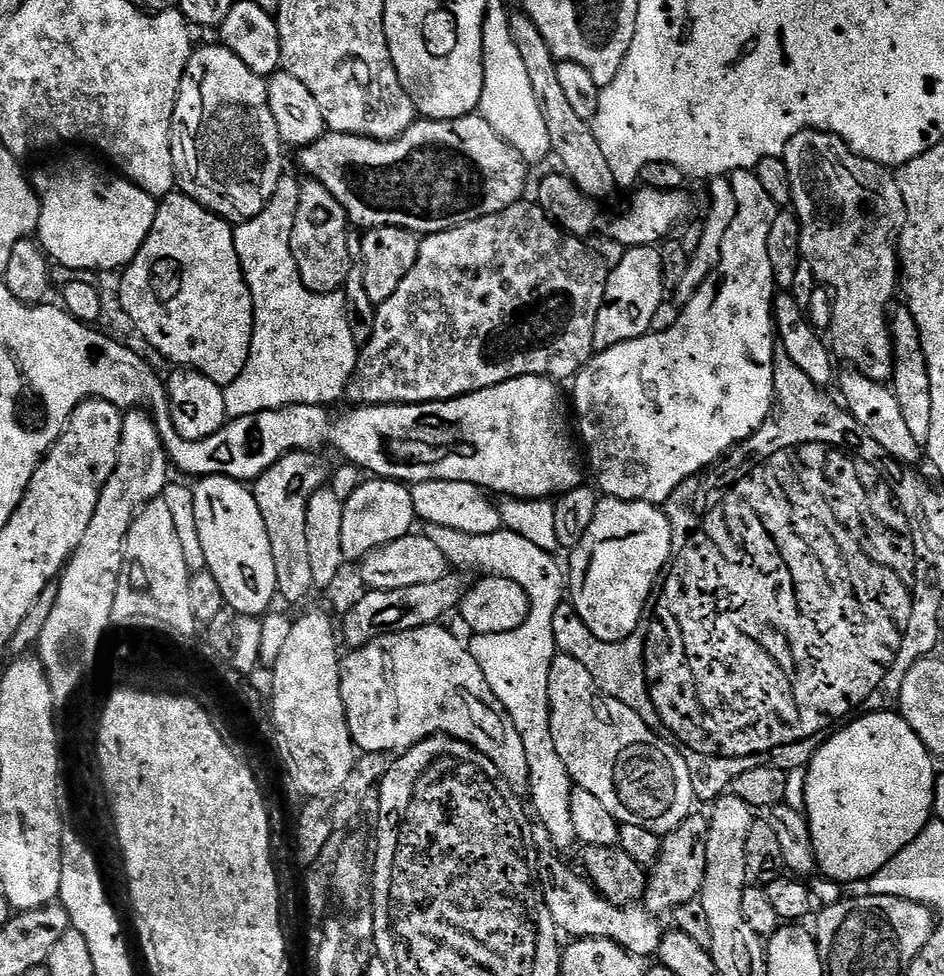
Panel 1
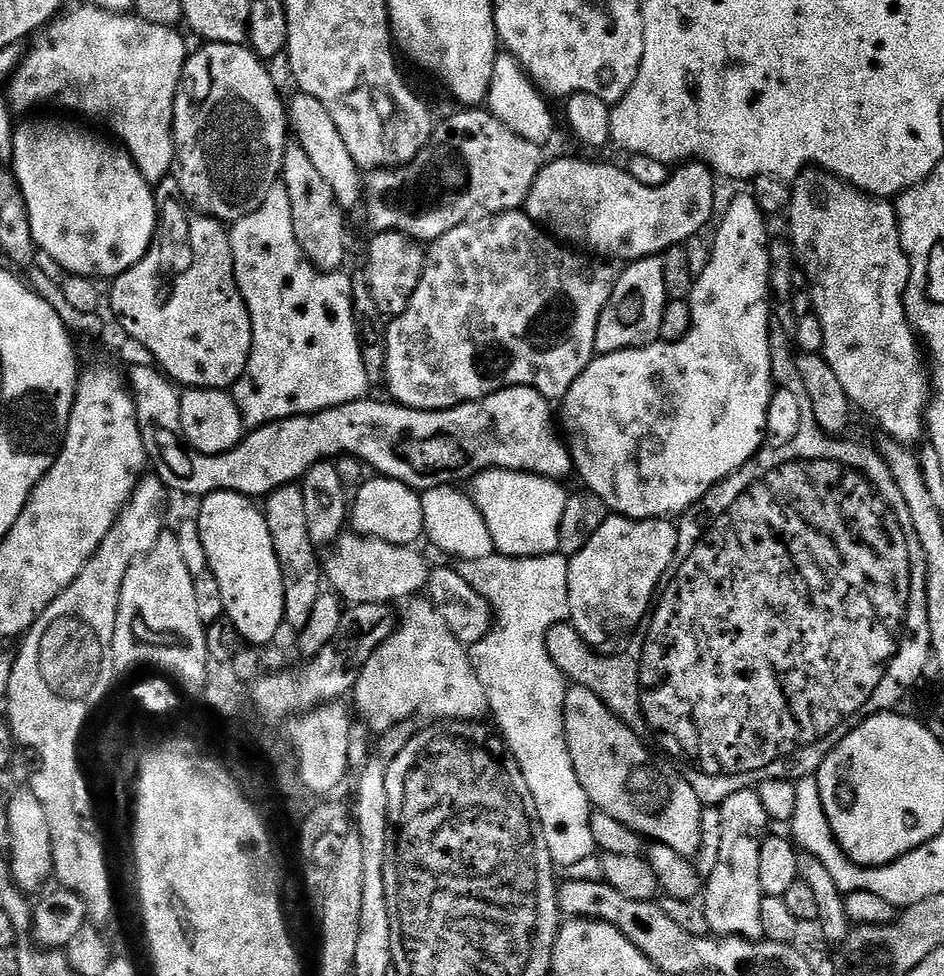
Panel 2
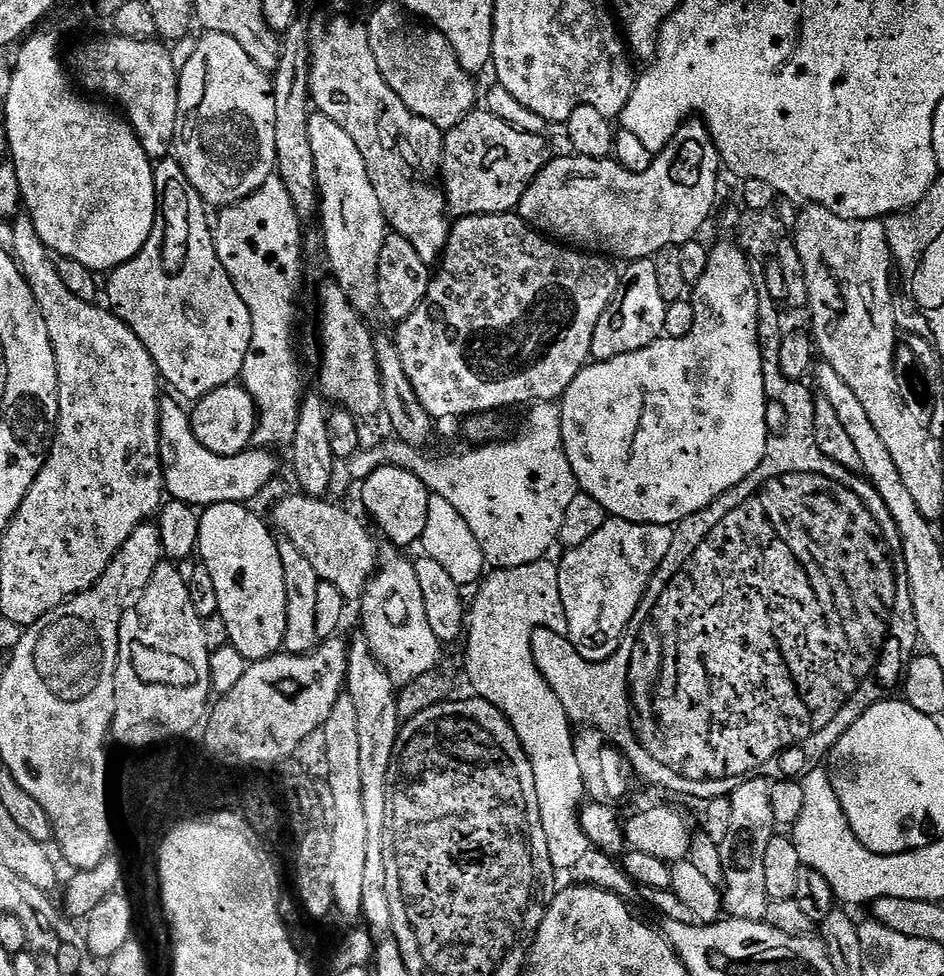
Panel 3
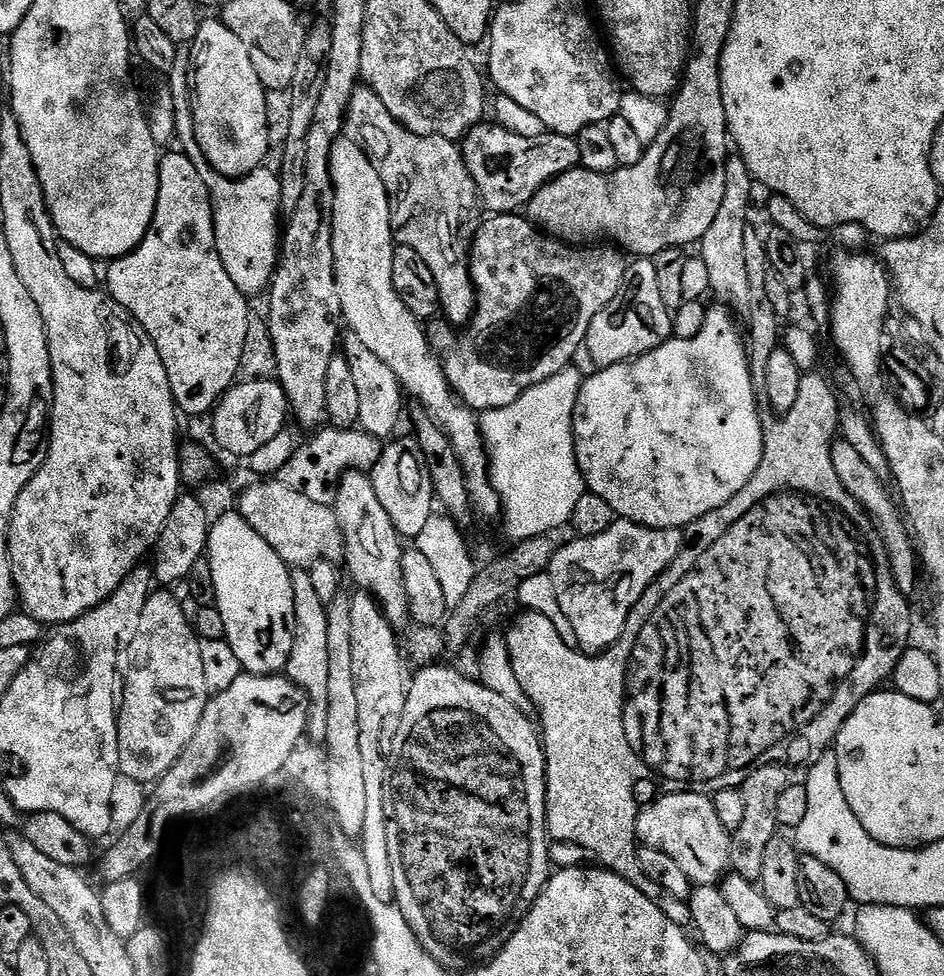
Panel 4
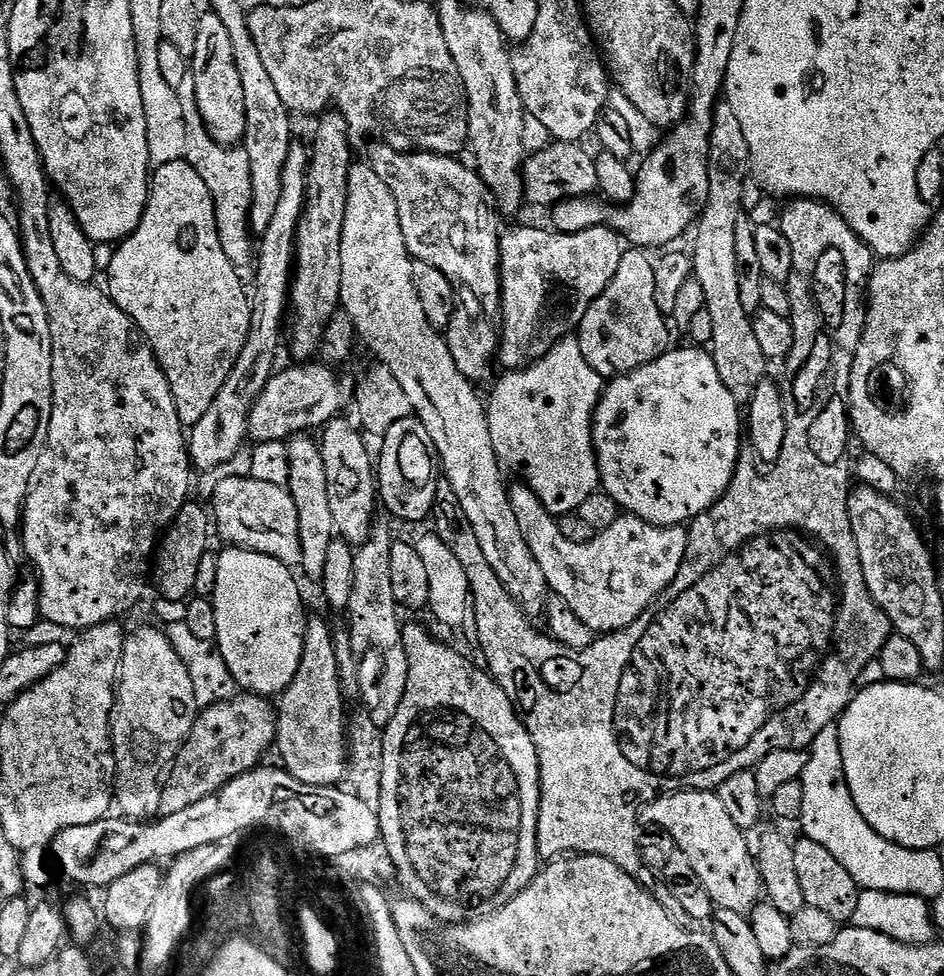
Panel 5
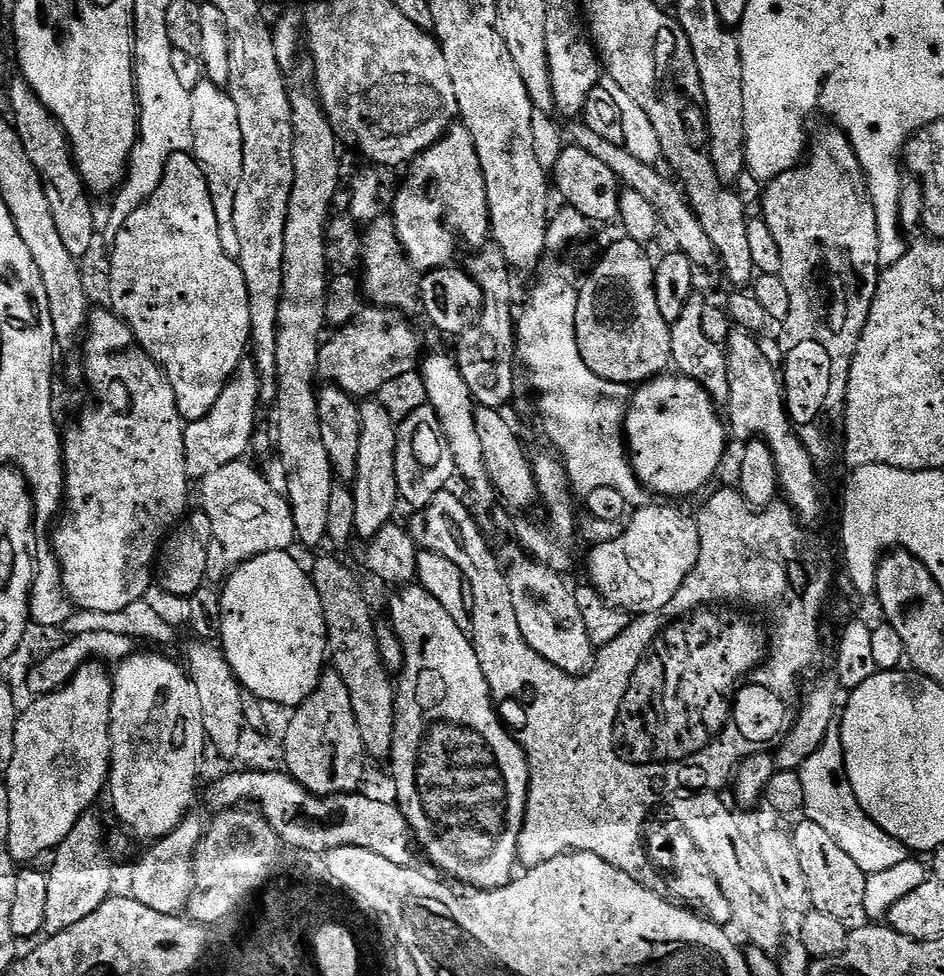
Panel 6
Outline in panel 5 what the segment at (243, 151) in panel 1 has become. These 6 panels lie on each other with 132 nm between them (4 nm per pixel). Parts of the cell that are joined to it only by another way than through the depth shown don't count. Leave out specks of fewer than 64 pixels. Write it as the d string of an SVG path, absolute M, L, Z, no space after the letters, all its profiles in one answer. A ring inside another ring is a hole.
M211 10L205 11L198 22L198 46L190 57L190 74L194 78L198 110L208 132L229 146L239 145L246 130L246 98L242 94L242 78L238 78L234 46L230 46L226 25Z

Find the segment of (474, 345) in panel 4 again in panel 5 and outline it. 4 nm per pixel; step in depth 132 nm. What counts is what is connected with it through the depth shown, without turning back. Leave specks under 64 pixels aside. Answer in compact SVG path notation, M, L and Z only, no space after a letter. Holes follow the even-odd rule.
M547 227L545 228L512 228L509 232L507 229L500 238L500 315L502 317L502 327L499 329L500 351L498 360L499 363L504 363L503 367L508 370L523 370L529 364L536 363L559 340L564 339L573 330L579 329L582 318L586 318L586 310L590 310L594 298L598 298L598 294L602 294L602 290L606 290L606 286L610 286L610 280L614 278L614 274L618 274L618 265L622 263L622 258L626 251L625 241L620 233L614 231L613 228L591 228L590 230L582 230L574 234L566 234L565 232L557 232L549 230Z

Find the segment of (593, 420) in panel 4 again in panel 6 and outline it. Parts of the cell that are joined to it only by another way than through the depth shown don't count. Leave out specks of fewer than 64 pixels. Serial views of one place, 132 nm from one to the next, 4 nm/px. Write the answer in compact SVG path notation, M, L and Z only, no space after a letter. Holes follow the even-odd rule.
M661 374L654 379L649 380L637 387L635 391L631 393L628 401L628 416L624 420L624 435L626 437L626 447L630 453L630 459L632 461L632 468L636 471L637 478L640 479L640 483L648 489L649 493L658 495L660 498L672 498L668 496L692 496L695 492L700 492L712 479L716 476L716 471L720 468L720 463L724 460L724 436L726 440L726 424L716 411L718 411L717 405L713 403L710 394L699 385L698 382L692 380L690 377L686 377L681 374L673 374L674 376L668 376L669 374Z

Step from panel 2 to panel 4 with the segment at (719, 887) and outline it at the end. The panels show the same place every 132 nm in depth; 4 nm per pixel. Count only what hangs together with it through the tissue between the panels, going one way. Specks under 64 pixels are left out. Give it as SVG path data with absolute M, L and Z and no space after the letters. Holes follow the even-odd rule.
M783 763L763 764L760 768L751 769L745 775L742 793L745 800L743 821L732 837L731 871L737 876L753 882L759 881L762 874L762 857L766 851L766 842L778 835L778 794L786 790L790 783L788 772Z

